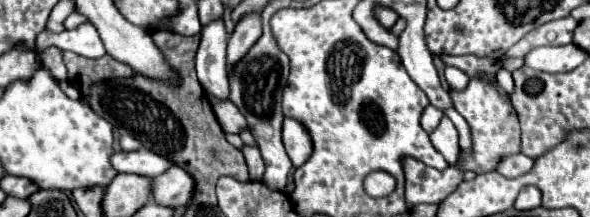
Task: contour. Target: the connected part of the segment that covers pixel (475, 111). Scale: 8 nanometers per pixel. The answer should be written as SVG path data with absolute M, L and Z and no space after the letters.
M473 77L463 91L451 91L451 97L453 97L455 109L465 117L473 135L473 155L463 153L463 159L461 159L461 167L465 171L487 173L495 169L501 157L519 153L519 135L521 135L519 119L503 87L483 77Z

